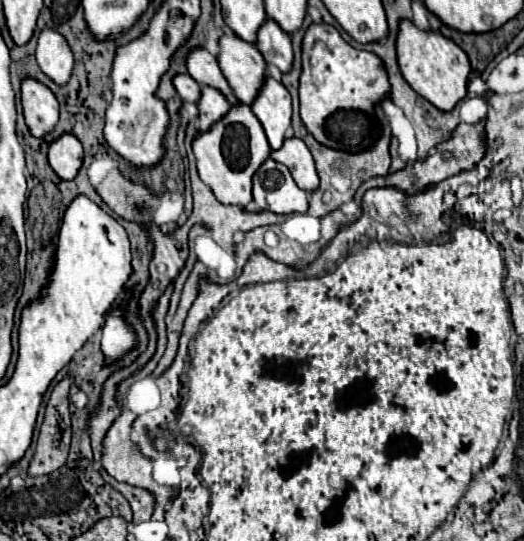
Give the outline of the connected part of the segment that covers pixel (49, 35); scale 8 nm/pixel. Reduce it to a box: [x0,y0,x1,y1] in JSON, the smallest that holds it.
[37,28,73,84]

